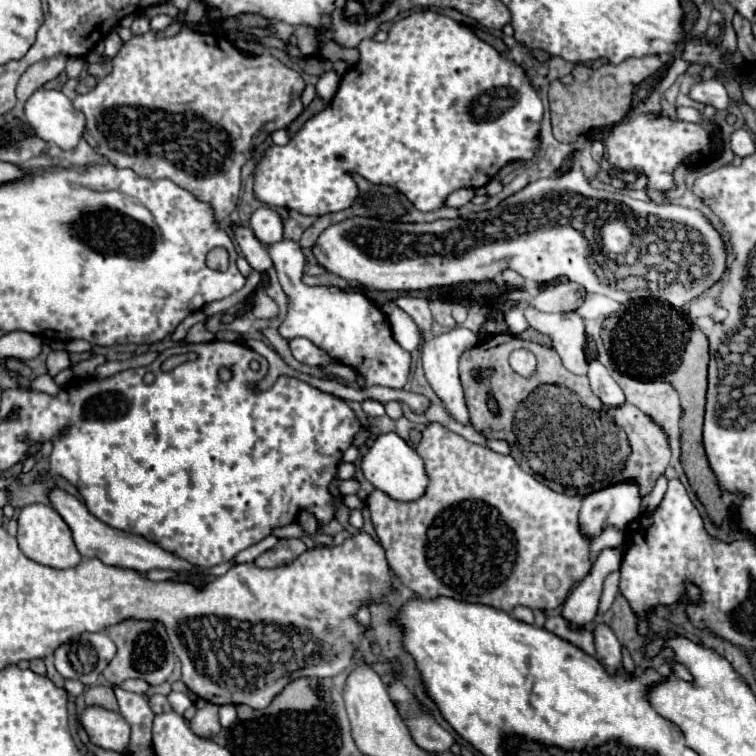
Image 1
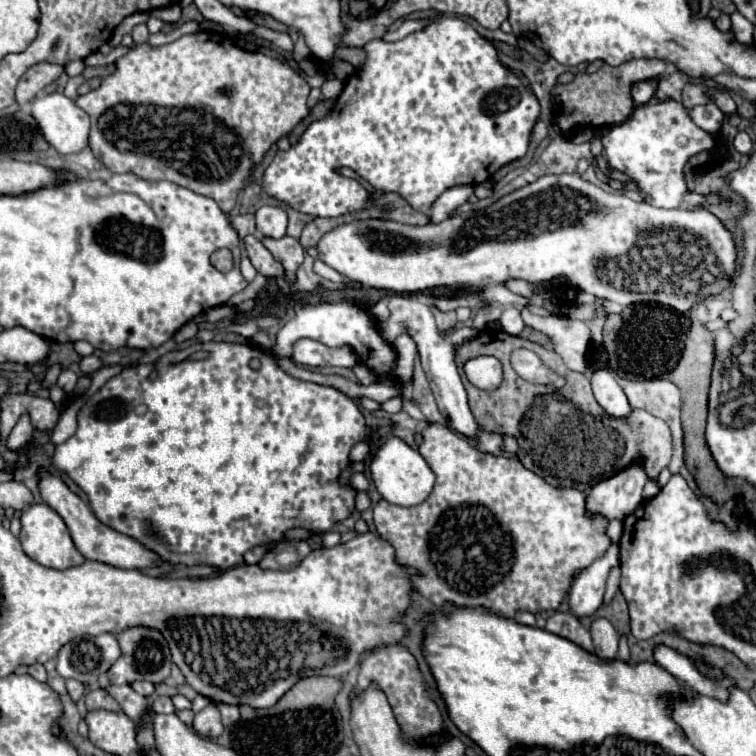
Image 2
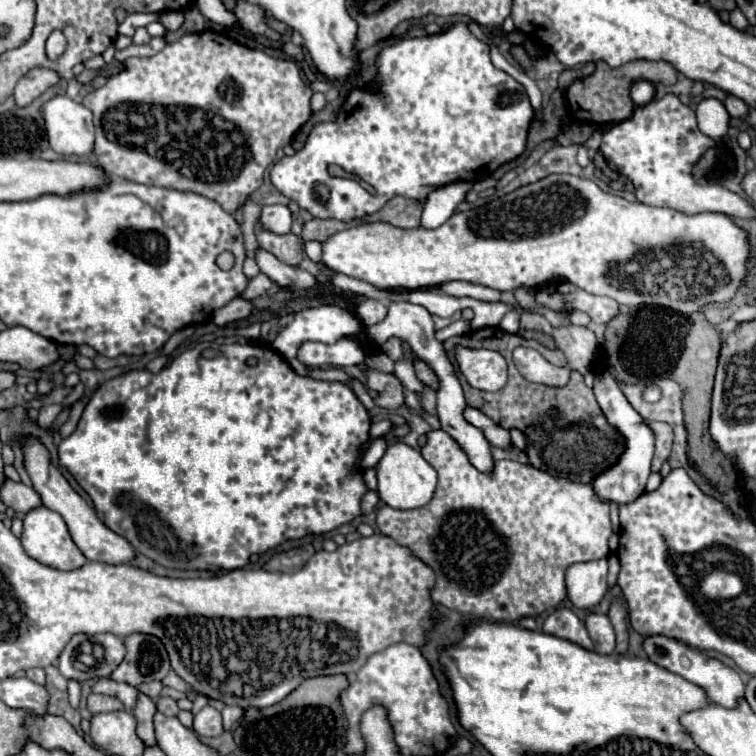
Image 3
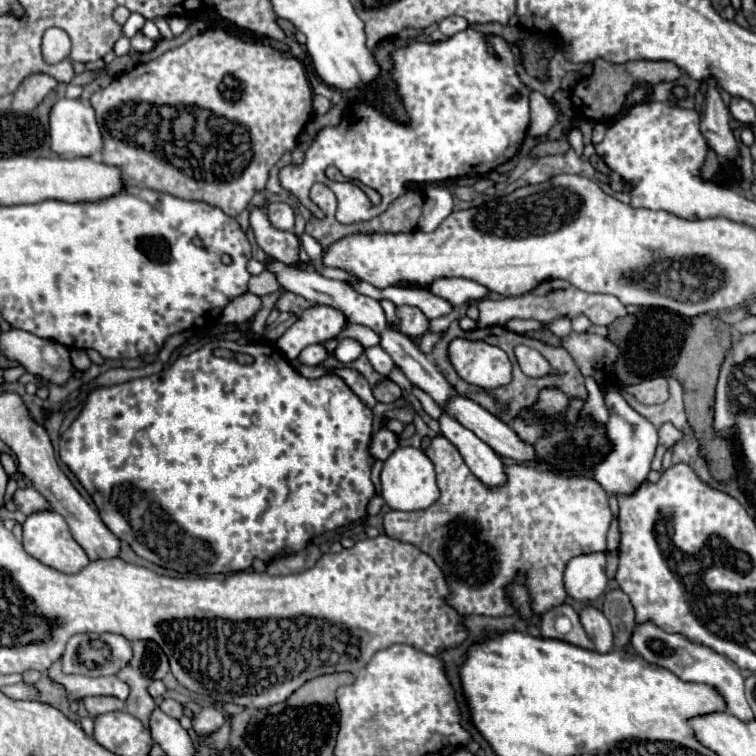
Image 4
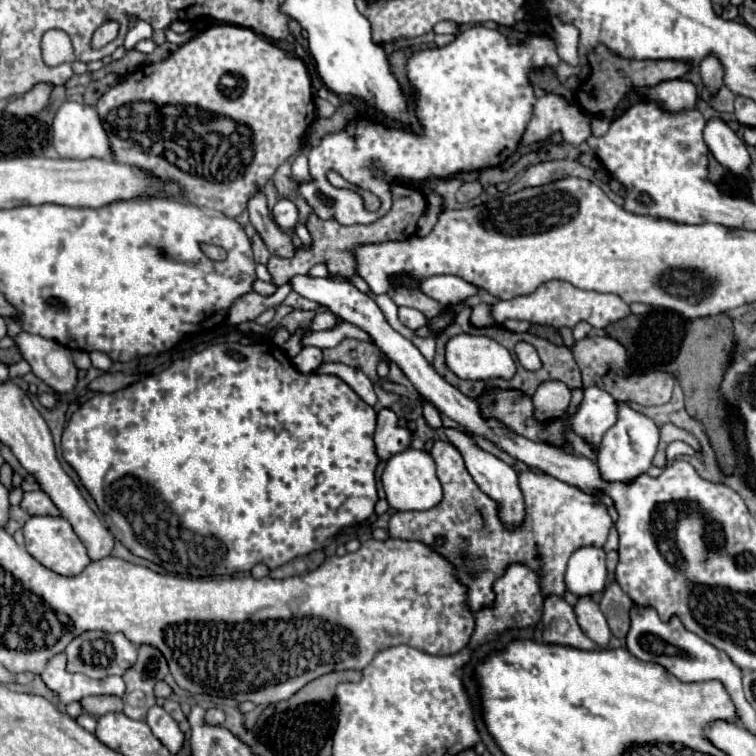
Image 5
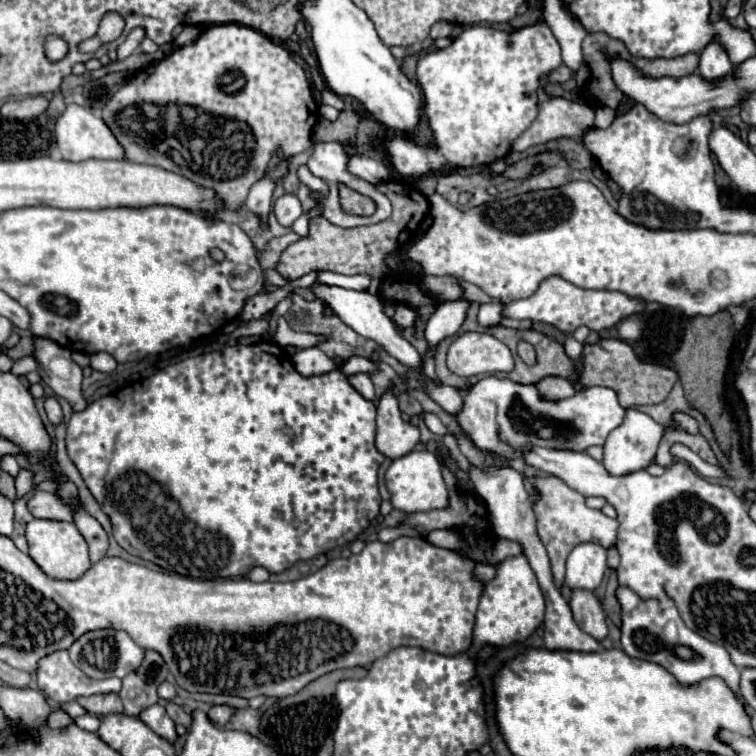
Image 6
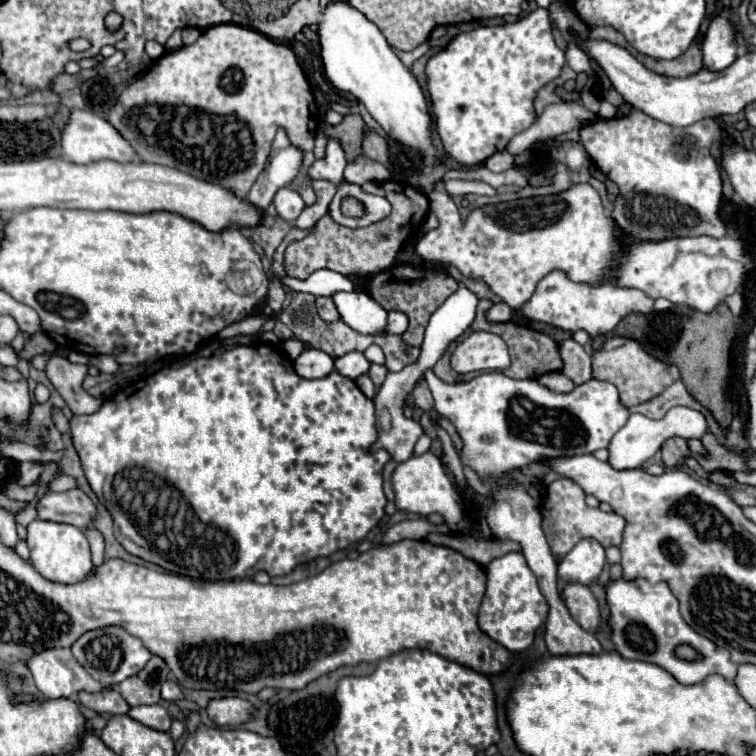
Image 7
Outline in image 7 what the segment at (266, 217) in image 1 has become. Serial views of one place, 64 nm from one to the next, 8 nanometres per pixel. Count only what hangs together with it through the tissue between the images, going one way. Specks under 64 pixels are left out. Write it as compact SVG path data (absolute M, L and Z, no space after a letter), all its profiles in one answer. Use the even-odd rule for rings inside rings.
M284 186L284 188L280 188L280 190L276 192L276 196L274 196L274 206L276 206L276 212L278 212L278 216L280 216L282 220L289 225L290 222L294 222L295 226L300 212L302 212L302 208L304 208L304 200L302 200L302 196L300 196L296 190Z

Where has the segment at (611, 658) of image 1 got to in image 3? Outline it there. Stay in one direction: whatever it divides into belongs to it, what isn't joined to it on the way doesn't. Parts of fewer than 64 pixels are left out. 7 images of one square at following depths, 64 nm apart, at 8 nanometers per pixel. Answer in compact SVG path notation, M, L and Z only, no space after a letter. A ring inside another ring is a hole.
M590 612L584 620L586 630L596 646L598 654L612 654L614 652L614 628L604 614L594 614Z

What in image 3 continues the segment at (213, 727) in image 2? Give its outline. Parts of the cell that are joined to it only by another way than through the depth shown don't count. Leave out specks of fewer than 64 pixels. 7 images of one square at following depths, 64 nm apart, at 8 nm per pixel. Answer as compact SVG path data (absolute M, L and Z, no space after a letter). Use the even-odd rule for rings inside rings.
M204 706L198 714L194 714L194 732L198 736L220 736L224 732L222 714L212 706Z

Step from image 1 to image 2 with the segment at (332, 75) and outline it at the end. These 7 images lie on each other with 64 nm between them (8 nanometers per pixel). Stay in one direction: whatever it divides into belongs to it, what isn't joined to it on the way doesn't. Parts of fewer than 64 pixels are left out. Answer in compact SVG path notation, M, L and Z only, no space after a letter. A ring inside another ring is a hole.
M328 80L328 82L322 86L324 98L338 98L340 92L342 92L342 82L340 82L340 80Z

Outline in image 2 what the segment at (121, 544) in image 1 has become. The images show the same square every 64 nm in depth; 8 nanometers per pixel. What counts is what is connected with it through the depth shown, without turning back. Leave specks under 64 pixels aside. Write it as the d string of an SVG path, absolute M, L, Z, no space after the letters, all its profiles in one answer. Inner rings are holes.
M40 468L38 470L38 490L42 496L42 502L48 504L52 510L56 510L62 520L66 522L70 536L76 544L76 548L80 550L80 554L86 560L96 560L96 562L104 562L110 566L118 566L118 568L148 568L154 566L158 562L162 562L156 554L152 554L150 550L144 550L144 546L140 546L140 542L136 542L134 538L128 538L126 534L120 534L112 528L108 528L106 524L102 524L94 512L90 510L90 506L78 498L66 484L62 478L58 478L56 474Z

